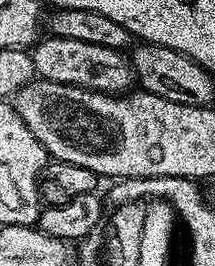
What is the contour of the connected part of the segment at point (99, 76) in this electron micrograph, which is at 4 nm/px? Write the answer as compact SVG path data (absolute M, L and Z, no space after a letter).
M48 34L46 38L40 38L29 51L38 78L57 81L61 85L77 85L90 91L104 91L110 95L132 90L135 70L123 51L114 51L105 45L88 45L86 41L69 41L69 37L53 34Z

